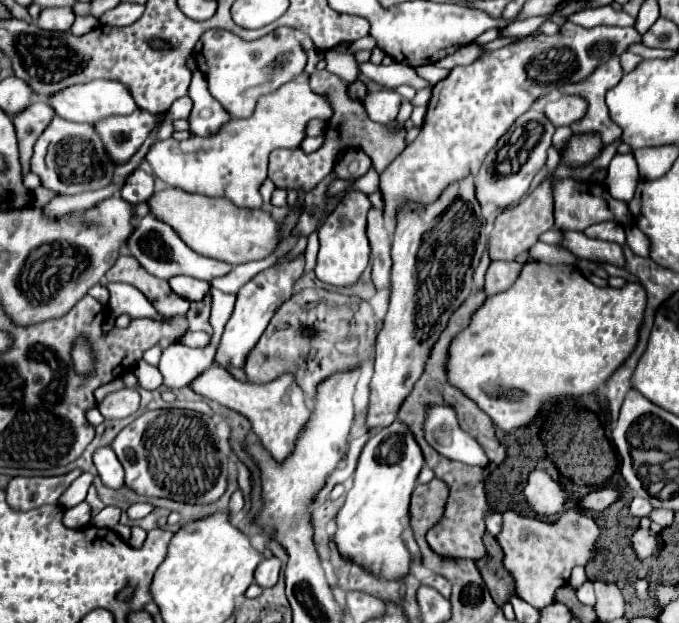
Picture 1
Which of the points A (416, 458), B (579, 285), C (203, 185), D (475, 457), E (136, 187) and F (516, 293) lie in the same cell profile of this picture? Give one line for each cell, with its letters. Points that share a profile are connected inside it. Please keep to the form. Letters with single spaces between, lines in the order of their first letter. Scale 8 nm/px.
A
B F
C
D
E

